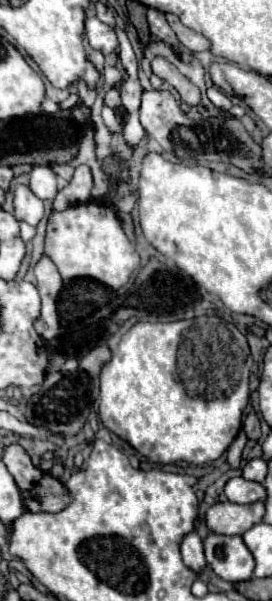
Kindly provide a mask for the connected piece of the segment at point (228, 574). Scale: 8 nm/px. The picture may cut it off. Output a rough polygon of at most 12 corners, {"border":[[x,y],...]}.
{"border":[[210,533],[204,555],[224,581],[248,581],[254,557],[242,537]]}

